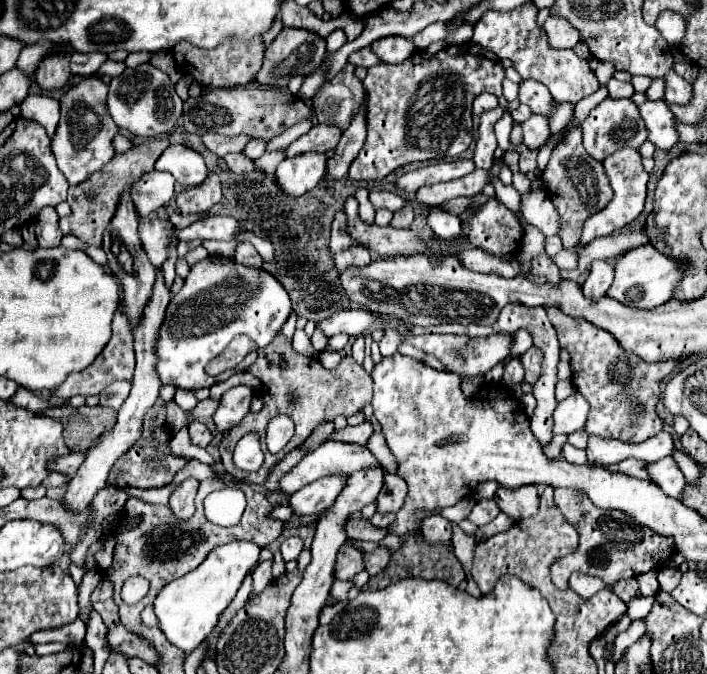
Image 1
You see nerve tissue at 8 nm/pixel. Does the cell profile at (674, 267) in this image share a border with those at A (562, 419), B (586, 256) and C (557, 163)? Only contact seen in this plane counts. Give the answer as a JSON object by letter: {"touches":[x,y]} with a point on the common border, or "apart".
{"A":"apart","B":{"touches":[631,249]},"C":"apart"}

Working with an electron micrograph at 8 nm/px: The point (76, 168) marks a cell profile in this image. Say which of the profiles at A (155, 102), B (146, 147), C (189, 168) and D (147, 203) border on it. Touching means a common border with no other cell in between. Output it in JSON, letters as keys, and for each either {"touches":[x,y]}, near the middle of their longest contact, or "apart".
{"A":{"touches":[108,111]},"B":{"touches":[93,171]},"C":"apart","D":"apart"}

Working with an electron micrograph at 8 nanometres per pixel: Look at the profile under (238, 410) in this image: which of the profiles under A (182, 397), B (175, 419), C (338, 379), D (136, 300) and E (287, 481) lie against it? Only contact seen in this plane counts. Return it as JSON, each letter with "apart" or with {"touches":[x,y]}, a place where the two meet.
{"A":"apart","B":"apart","C":{"touches":[239,421]},"D":"apart","E":"apart"}

